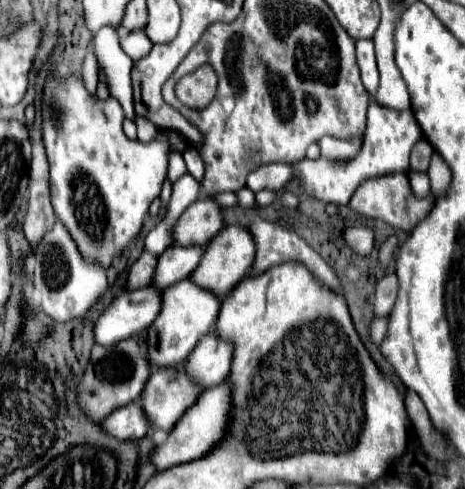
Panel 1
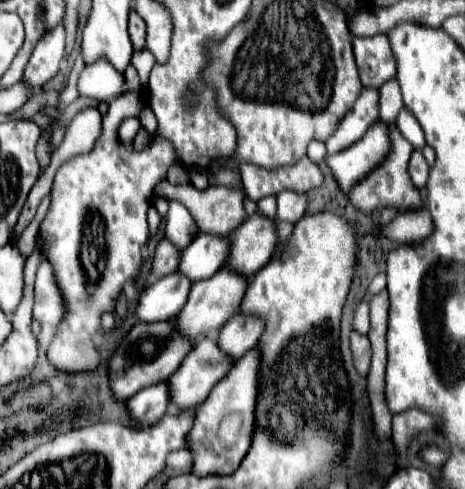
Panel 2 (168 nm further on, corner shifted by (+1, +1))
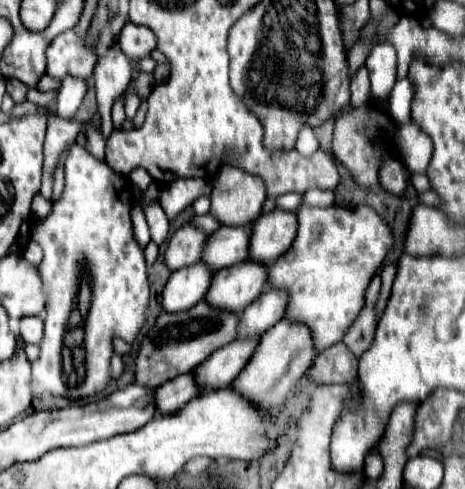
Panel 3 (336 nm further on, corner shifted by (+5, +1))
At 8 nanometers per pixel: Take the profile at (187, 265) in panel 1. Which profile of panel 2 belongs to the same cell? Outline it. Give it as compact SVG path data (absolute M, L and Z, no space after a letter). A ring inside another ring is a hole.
M198 234L194 242L182 250L178 270L182 270L182 274L186 274L186 278L190 278L192 282L210 278L210 274L216 274L224 266L228 244L228 238Z

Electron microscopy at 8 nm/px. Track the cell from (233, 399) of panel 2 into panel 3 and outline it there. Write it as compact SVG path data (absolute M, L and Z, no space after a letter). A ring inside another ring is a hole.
M282 318L278 324L274 324L260 340L254 356L250 358L248 366L242 370L242 374L234 380L234 390L242 392L248 400L258 402L260 406L266 406L276 410L286 398L288 392L300 382L300 378L306 374L310 362L316 358L316 348L312 342L310 328L302 322L294 322L290 318Z

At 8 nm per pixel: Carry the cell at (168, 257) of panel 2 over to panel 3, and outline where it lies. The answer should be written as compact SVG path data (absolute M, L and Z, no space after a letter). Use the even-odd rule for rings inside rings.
M192 222L184 224L168 242L166 250L166 266L174 272L182 266L196 264L202 258L202 250L206 246L208 234L204 230L198 230Z

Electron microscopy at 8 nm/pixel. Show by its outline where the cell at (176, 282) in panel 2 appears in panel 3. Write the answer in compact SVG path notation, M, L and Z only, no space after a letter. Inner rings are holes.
M198 262L194 266L184 266L182 270L172 272L162 292L164 310L166 312L190 310L194 302L204 300L206 290L210 288L212 276L214 276L214 270L210 270L210 266L206 266L204 262Z

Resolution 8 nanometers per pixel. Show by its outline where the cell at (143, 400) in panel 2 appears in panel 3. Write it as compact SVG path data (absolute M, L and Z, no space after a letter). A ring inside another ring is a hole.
M182 374L160 388L156 388L156 406L160 414L174 414L180 410L190 398L196 398L202 394L202 388L194 380L194 374Z

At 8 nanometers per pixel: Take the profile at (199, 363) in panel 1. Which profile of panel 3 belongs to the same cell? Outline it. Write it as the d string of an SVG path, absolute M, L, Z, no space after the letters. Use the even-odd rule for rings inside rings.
M268 288L260 298L256 298L244 312L238 326L238 338L248 338L256 334L264 334L274 326L274 322L284 318L286 310L286 290Z

